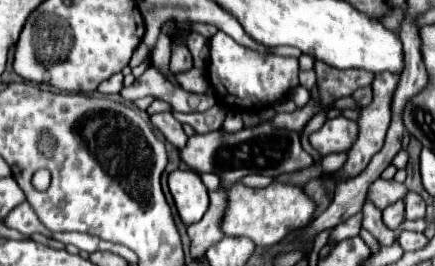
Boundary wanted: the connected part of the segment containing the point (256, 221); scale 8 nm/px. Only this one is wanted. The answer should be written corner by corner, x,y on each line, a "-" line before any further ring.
274,181
266,189
252,189
242,183
228,187
226,191
228,203
222,215
220,229
228,237
250,237
258,247
270,247
280,243
294,229
304,227
314,215
314,201
292,183

